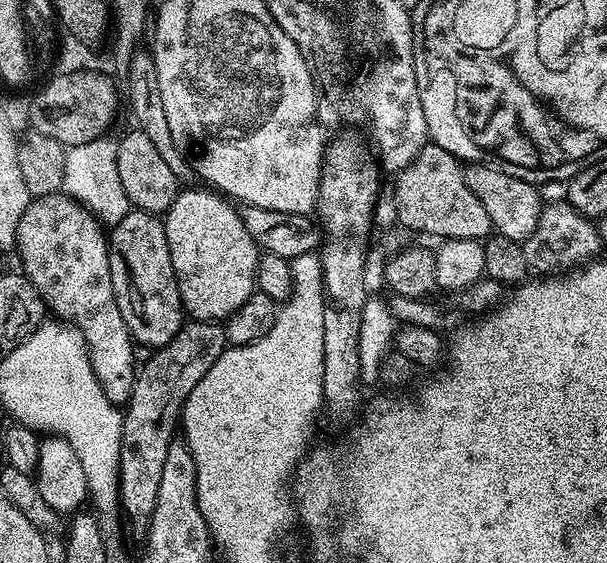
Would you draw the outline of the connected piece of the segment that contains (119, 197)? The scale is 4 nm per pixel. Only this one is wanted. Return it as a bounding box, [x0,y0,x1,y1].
[62,136,132,227]

